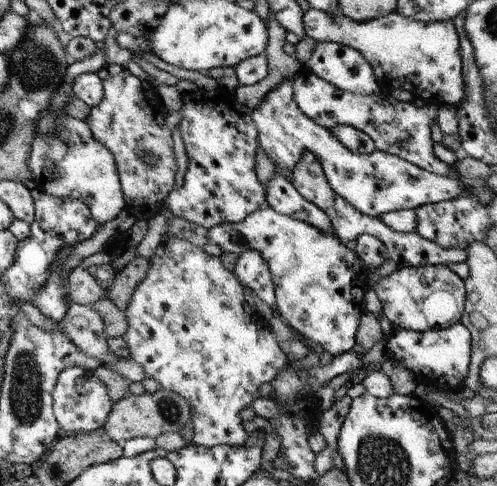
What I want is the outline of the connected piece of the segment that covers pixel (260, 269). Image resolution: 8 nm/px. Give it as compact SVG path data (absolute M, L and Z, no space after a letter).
M254 250L243 251L236 260L234 273L239 284L245 285L247 292L255 293L257 298L274 309L273 283L266 260L263 260L259 252Z

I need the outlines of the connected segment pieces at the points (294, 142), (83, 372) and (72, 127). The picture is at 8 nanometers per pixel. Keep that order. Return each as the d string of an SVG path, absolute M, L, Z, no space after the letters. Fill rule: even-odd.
M285 79L275 85L250 112L259 146L277 169L292 170L299 157L305 151L310 152L322 166L325 178L335 194L360 213L377 218L389 211L414 209L427 203L451 200L451 197L463 191L472 190L460 178L437 176L389 153L374 150L369 154L353 154L329 129L315 124L298 109L292 97L294 80ZM348 172L351 172L351 176L347 176Z
M78 366L64 368L56 376L51 391L52 411L58 427L65 432L84 433L101 430L107 413L113 403L109 402L107 391L97 377L87 369Z
M65 116L58 117L57 124L58 132L53 137L50 135L35 136L31 143L28 158L31 179L35 184L39 184L47 195L53 195L57 198L69 197L84 202L98 226L105 221L114 219L121 212L121 209L125 208L114 156L99 141L94 139L85 121Z

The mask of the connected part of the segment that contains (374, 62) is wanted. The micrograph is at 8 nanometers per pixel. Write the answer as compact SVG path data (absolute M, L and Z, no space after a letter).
M307 9L302 16L305 36L316 42L331 41L354 48L369 63L377 84L386 91L401 89L413 98L418 97L428 105L450 104L456 106L464 100L464 82L462 79L460 46L458 34L451 21L423 22L401 16L396 10L379 18L355 22L344 17L339 10L328 13L319 9Z

